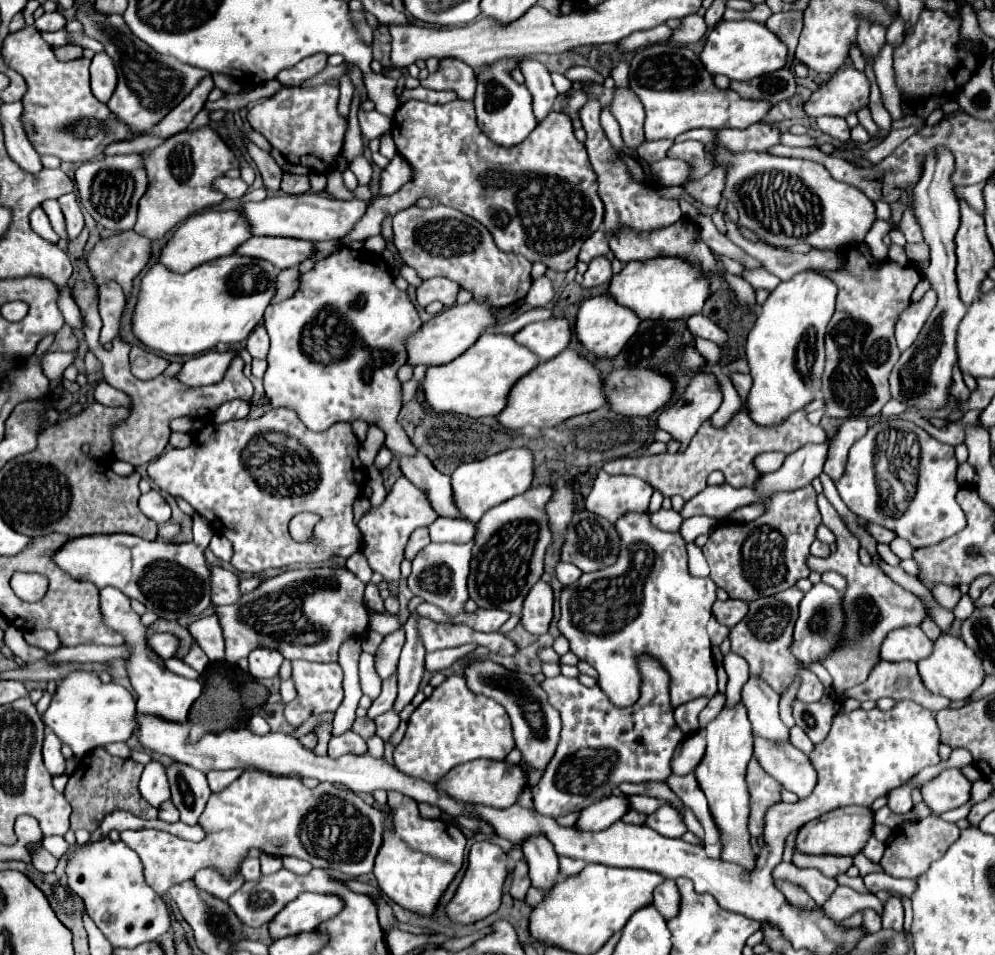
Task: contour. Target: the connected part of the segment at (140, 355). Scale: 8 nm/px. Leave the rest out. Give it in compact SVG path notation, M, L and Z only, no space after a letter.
M133 346L131 348L131 372L141 378L141 380L149 380L149 378L155 378L159 374L165 372L165 368L169 366L169 360L149 352L149 350L143 350L139 346Z

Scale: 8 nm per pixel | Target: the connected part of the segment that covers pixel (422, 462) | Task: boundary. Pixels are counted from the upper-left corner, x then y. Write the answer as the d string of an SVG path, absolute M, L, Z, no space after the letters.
M419 452L413 458L397 456L397 454L395 454L395 458L401 462L401 470L403 470L405 478L427 494L437 516L459 518L459 520L463 518L455 506L455 500L453 500L451 478L441 474L439 470L435 470L435 466L431 464L429 458L421 456Z

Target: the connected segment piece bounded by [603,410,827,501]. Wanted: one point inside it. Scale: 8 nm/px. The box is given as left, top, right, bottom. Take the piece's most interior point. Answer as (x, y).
(731, 450)

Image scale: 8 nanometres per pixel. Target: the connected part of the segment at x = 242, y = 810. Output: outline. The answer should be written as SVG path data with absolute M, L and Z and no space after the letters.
M245 770L233 784L225 790L211 794L207 808L203 810L199 824L205 828L207 838L201 842L187 842L173 834L161 830L125 830L121 840L139 854L145 866L145 882L157 892L165 894L177 882L189 880L201 868L217 868L223 876L233 876L241 866L241 860L247 858L249 848L259 848L271 856L295 856L313 864L313 868L335 870L347 876L361 876L373 870L377 850L383 840L385 828L391 828L391 820L385 808L367 806L357 794L349 790L335 790L333 784L319 784L315 788L305 788L299 776L273 776L269 772Z

